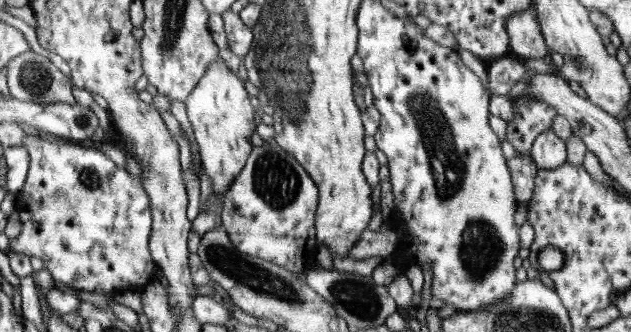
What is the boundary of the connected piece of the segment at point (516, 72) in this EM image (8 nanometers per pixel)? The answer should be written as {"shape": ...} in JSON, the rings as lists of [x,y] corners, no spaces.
{"shape":[[[509,53],[501,58],[488,60],[487,90],[492,96],[509,96],[513,86],[527,70],[519,56]]]}

